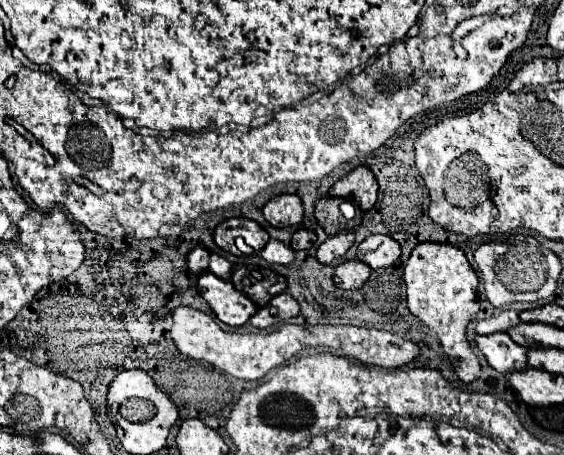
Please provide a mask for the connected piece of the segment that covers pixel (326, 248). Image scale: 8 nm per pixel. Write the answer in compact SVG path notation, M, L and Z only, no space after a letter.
M341 231L337 235L331 235L317 249L319 263L331 263L333 259L345 255L345 251L353 245L353 241L355 241L355 231Z

